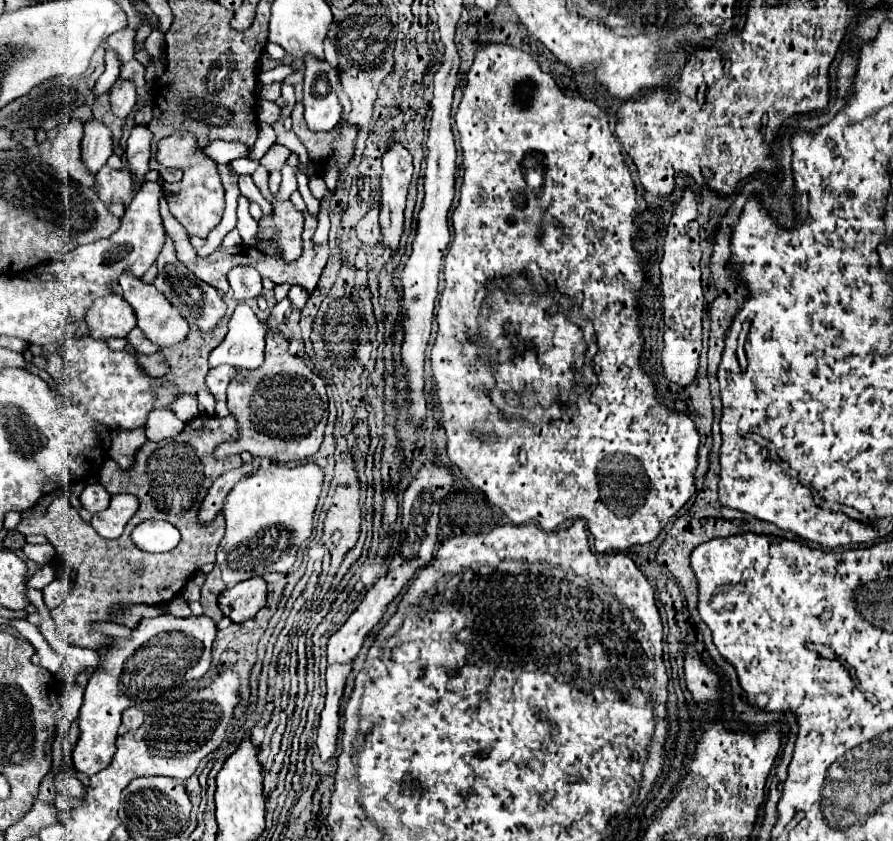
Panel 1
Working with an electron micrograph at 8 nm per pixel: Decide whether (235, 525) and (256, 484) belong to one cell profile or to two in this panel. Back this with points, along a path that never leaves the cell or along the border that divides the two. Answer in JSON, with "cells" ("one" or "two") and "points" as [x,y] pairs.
{"cells":"one","points":[[246,504]]}

